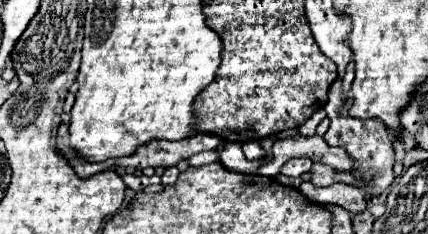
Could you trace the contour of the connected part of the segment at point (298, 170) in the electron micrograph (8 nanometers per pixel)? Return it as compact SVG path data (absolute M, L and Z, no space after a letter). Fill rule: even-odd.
M302 157L302 159L288 159L282 167L282 175L288 175L288 177L300 177L302 173L308 173L312 167L312 159L308 157Z

